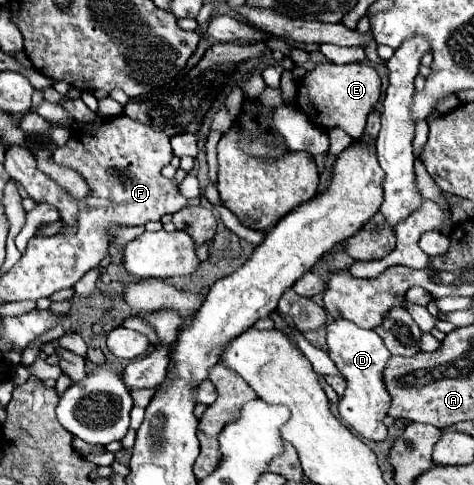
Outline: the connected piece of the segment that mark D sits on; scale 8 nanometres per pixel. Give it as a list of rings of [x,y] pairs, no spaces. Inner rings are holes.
[[[335,319],[331,325],[327,325],[327,347],[329,347],[329,357],[335,361],[337,369],[347,377],[347,389],[345,389],[343,399],[339,401],[339,415],[361,437],[371,439],[371,441],[383,441],[387,437],[387,427],[383,425],[383,417],[387,415],[387,409],[391,405],[391,397],[383,385],[383,369],[385,369],[387,359],[391,357],[389,349],[383,345],[383,339],[375,331],[361,329],[347,319]]]

